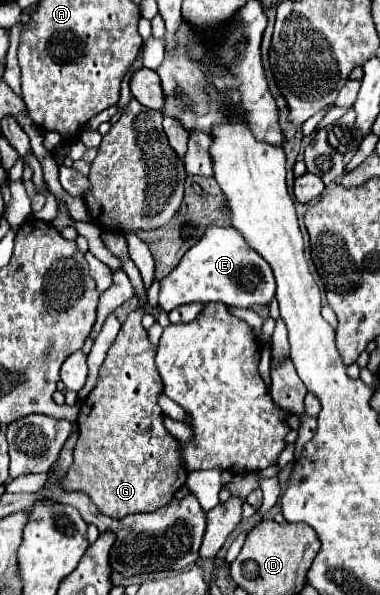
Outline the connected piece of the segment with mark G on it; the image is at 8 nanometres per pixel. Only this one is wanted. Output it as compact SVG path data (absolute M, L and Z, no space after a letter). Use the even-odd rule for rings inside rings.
M104 231L102 241L122 261L122 269L136 289L140 305L128 313L106 353L96 387L82 401L74 465L62 479L62 487L88 493L102 515L122 519L130 513L156 511L166 505L184 485L188 471L184 471L178 441L162 425L162 409L158 407L162 379L154 365L156 349L150 345L146 329L142 327L146 301L142 275L128 255L128 243L122 233Z

